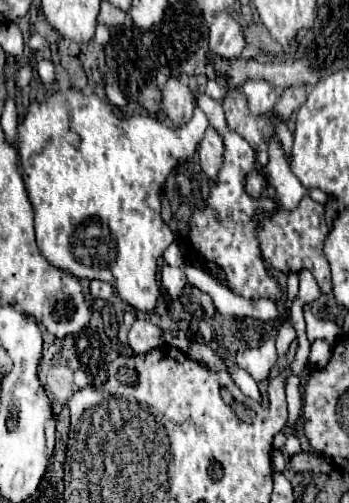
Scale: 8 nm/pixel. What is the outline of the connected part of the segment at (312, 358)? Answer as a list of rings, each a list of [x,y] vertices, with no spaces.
[[[316,340],[311,345],[311,353],[309,353],[309,365],[311,367],[325,367],[325,363],[329,363],[333,348],[323,340]]]

